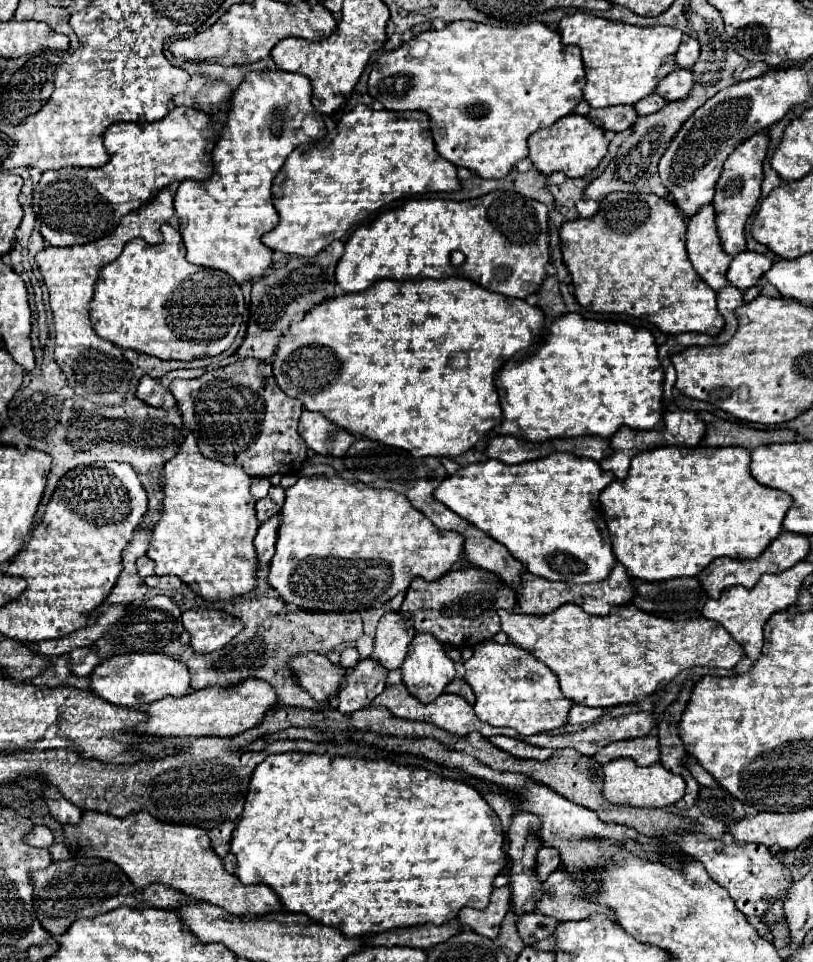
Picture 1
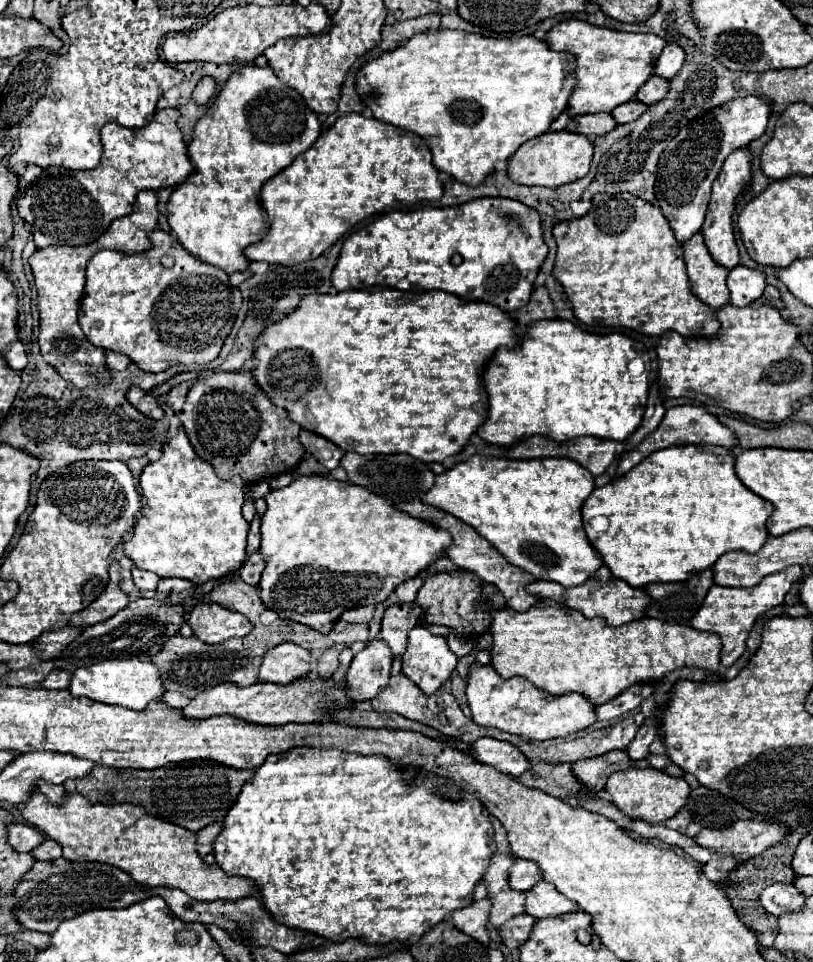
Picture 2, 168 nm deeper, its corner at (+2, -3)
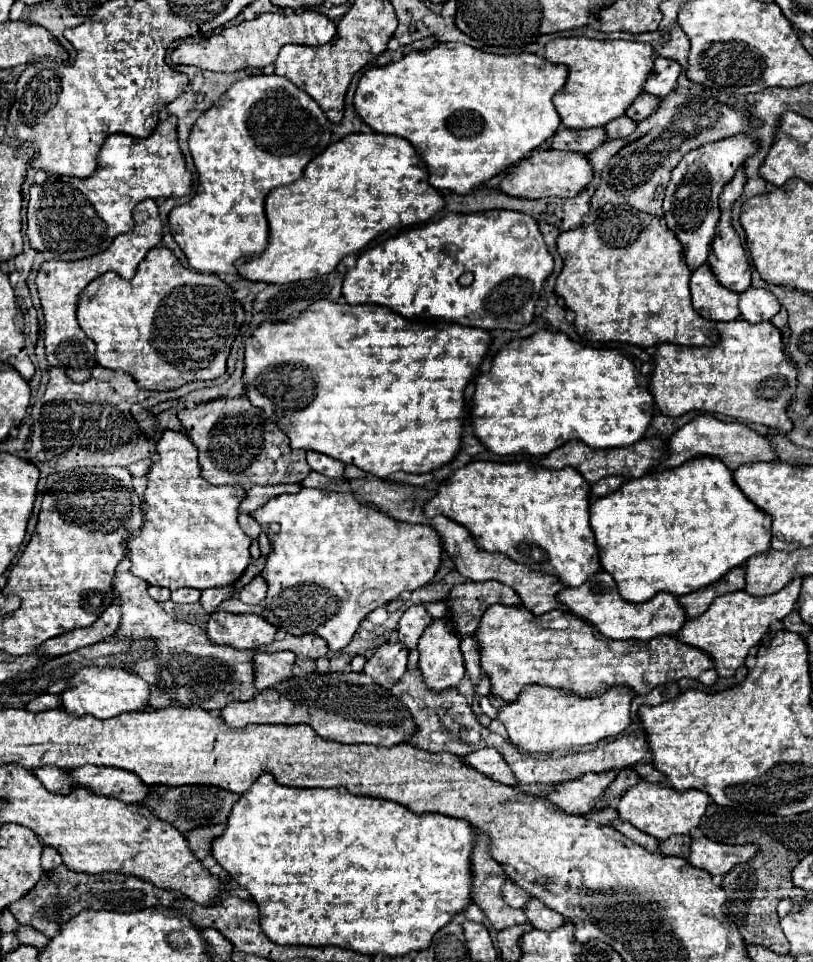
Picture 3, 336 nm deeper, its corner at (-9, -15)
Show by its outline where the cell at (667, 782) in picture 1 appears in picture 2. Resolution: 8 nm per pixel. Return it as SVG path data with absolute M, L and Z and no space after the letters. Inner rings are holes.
M628 768L624 772L616 772L608 778L604 790L612 796L612 802L628 816L642 818L650 824L664 822L672 818L684 804L690 794L690 786L684 778L672 778L664 772L656 772L654 768Z

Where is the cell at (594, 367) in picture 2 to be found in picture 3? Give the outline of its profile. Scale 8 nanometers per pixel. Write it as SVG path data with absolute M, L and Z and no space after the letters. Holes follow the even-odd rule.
M539 330L533 336L529 336L529 338L515 338L509 344L505 344L493 356L493 362L491 362L489 372L487 374L479 374L475 378L475 394L471 398L471 418L473 418L473 432L475 432L475 436L491 452L501 454L501 456L505 456L505 454L519 454L519 452L543 456L543 454L549 454L555 448L563 446L569 440L581 440L581 442L585 442L591 448L631 446L631 444L635 444L637 440L641 440L647 434L647 428L649 428L649 422L651 422L651 416L653 416L653 408L655 408L655 400L653 400L653 396L649 392L647 378L643 378L635 370L635 364L633 364L631 358L623 356L619 350L613 350L613 348L591 348L591 346L573 342L573 340L569 340L569 336L565 336L563 332L557 332L557 330Z

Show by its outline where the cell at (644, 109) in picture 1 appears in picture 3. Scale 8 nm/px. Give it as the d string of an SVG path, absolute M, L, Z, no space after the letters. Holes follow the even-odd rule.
M619 116L619 120L611 120L611 124L607 124L605 132L607 132L607 138L625 138L629 136L633 130L637 128L637 122L631 120L629 116Z

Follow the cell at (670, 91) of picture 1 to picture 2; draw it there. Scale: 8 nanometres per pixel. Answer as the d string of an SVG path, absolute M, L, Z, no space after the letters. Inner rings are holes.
M652 76L652 80L648 80L648 84L644 84L644 88L640 88L640 92L636 94L636 100L652 106L658 100L664 100L664 96L668 94L668 84L670 84L670 80Z

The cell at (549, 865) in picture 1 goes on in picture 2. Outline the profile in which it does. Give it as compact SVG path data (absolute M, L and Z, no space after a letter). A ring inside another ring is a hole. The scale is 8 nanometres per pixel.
M516 860L510 870L510 888L526 892L528 888L534 888L542 880L540 868L532 864L530 860Z

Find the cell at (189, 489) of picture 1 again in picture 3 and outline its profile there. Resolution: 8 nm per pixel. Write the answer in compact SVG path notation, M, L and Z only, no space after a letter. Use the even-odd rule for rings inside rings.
M165 430L155 446L157 460L151 464L147 474L147 490L145 490L145 504L147 510L143 514L143 526L137 534L133 534L125 546L131 558L131 572L143 578L151 586L161 586L169 590L177 588L217 588L235 582L251 562L249 546L251 538L239 528L239 504L245 498L245 490L239 486L213 486L207 484L201 476L201 468L197 462L197 448L193 442L175 430Z

